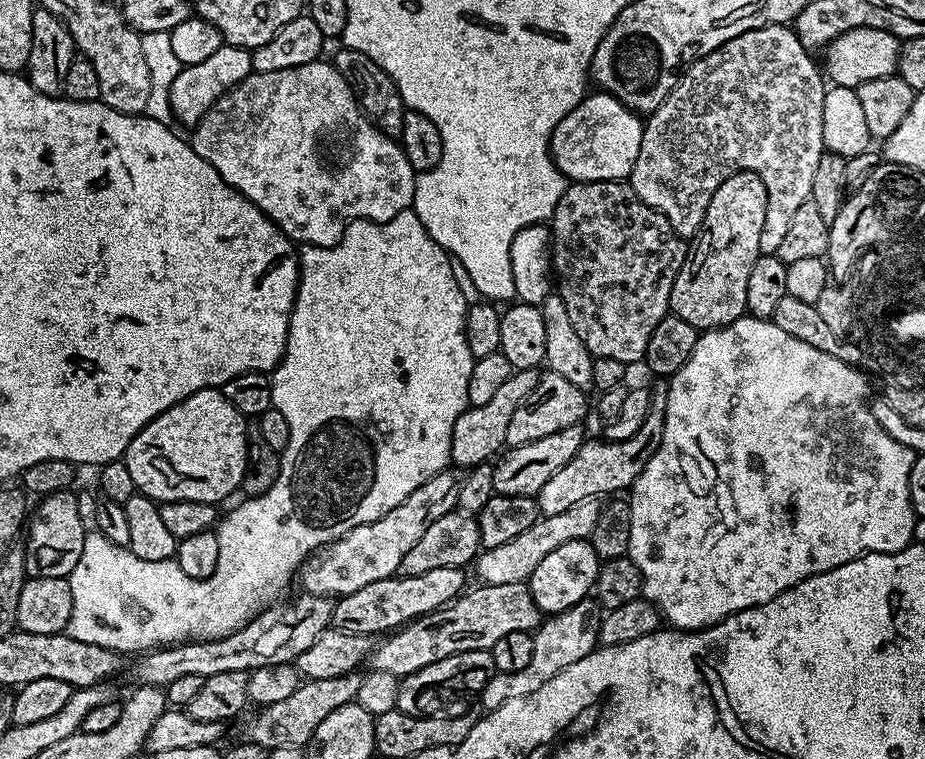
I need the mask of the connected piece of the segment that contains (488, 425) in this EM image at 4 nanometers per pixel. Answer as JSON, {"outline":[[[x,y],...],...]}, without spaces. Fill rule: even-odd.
{"outline":[[[522,368],[513,371],[512,377],[495,392],[494,398],[490,398],[490,402],[486,402],[486,406],[465,408],[452,427],[451,463],[461,469],[471,470],[478,464],[491,461],[505,447],[506,426],[510,422],[514,410],[523,402],[526,394],[530,394],[530,390],[534,390],[534,386],[539,381],[540,372],[537,369]]]}

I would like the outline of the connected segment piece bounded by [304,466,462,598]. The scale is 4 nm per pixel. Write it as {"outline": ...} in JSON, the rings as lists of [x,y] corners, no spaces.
{"outline":[[[449,466],[443,472],[431,476],[422,486],[418,486],[418,490],[410,494],[410,498],[403,500],[382,518],[365,524],[357,523],[354,530],[333,539],[326,550],[317,553],[315,558],[305,563],[305,589],[311,595],[339,598],[349,596],[371,582],[391,579],[399,571],[406,553],[416,545],[418,538],[422,538],[430,521],[442,518],[456,508],[461,479],[461,473],[455,467]]]}

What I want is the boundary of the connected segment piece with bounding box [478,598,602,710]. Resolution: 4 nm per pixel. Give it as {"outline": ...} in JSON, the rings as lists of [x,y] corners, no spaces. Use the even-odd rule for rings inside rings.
{"outline":[[[585,598],[574,606],[566,610],[549,615],[535,629],[532,641],[534,642],[534,658],[524,669],[518,670],[514,674],[497,672],[486,682],[483,692],[479,693],[478,700],[485,709],[491,710],[502,706],[510,698],[522,698],[522,694],[534,694],[538,686],[550,682],[554,674],[566,670],[566,666],[574,666],[574,662],[586,658],[586,654],[595,652],[600,644],[600,621],[602,619],[602,609],[595,599]]]}

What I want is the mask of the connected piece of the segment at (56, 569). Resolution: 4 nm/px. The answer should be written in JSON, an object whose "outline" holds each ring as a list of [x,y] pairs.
{"outline":[[[71,491],[54,492],[51,496],[45,496],[39,501],[40,504],[35,505],[34,515],[31,517],[30,523],[26,528],[26,536],[28,532],[28,548],[26,547],[26,556],[32,564],[37,568],[39,575],[44,578],[67,578],[76,571],[78,566],[78,558],[82,554],[82,546],[86,535],[86,527],[84,528],[84,520],[80,517],[80,508],[76,505],[76,500],[72,497]]]}

